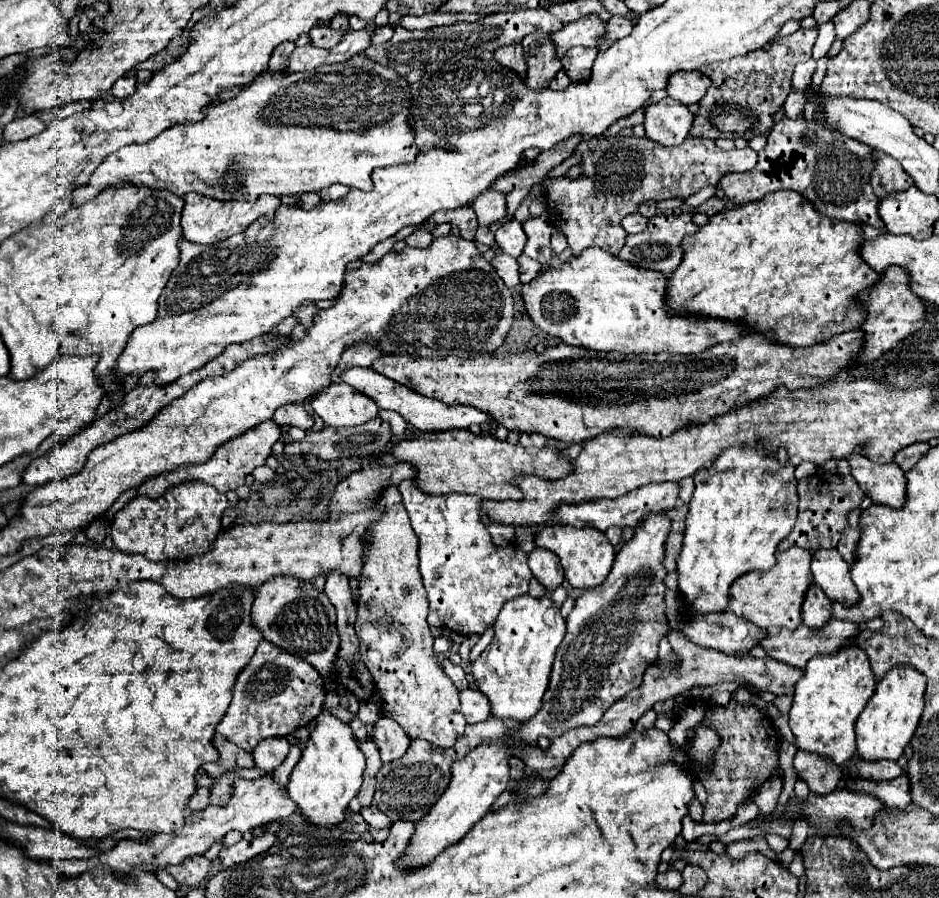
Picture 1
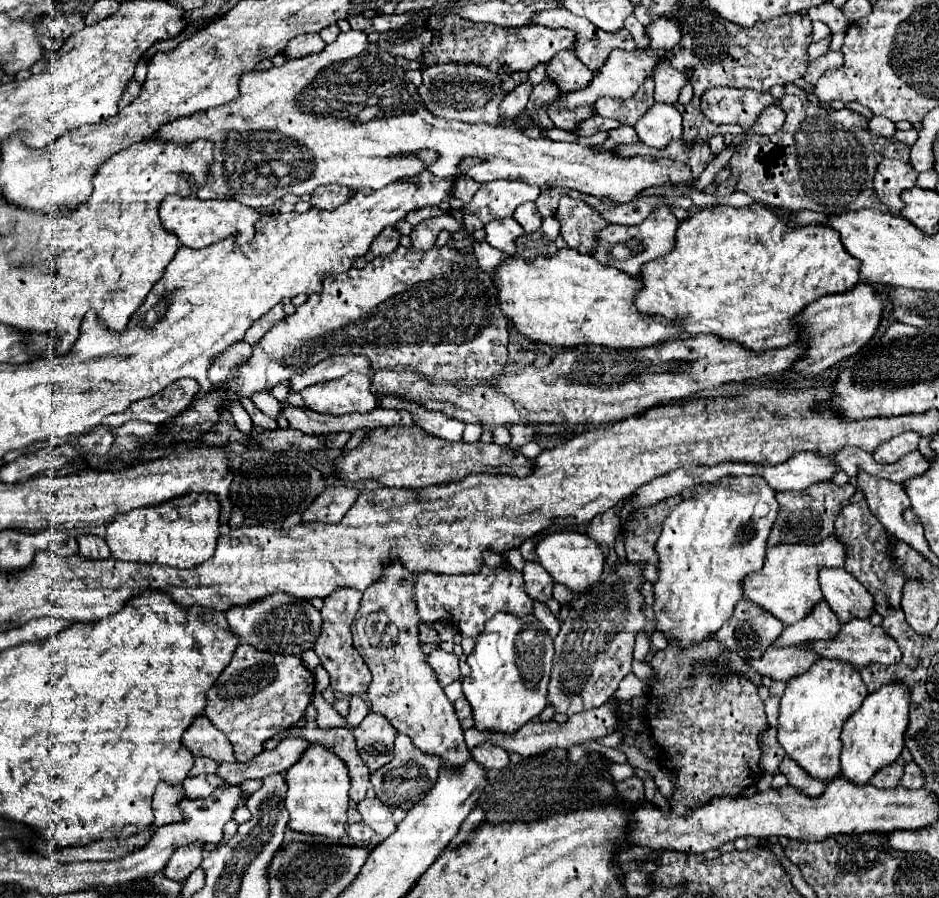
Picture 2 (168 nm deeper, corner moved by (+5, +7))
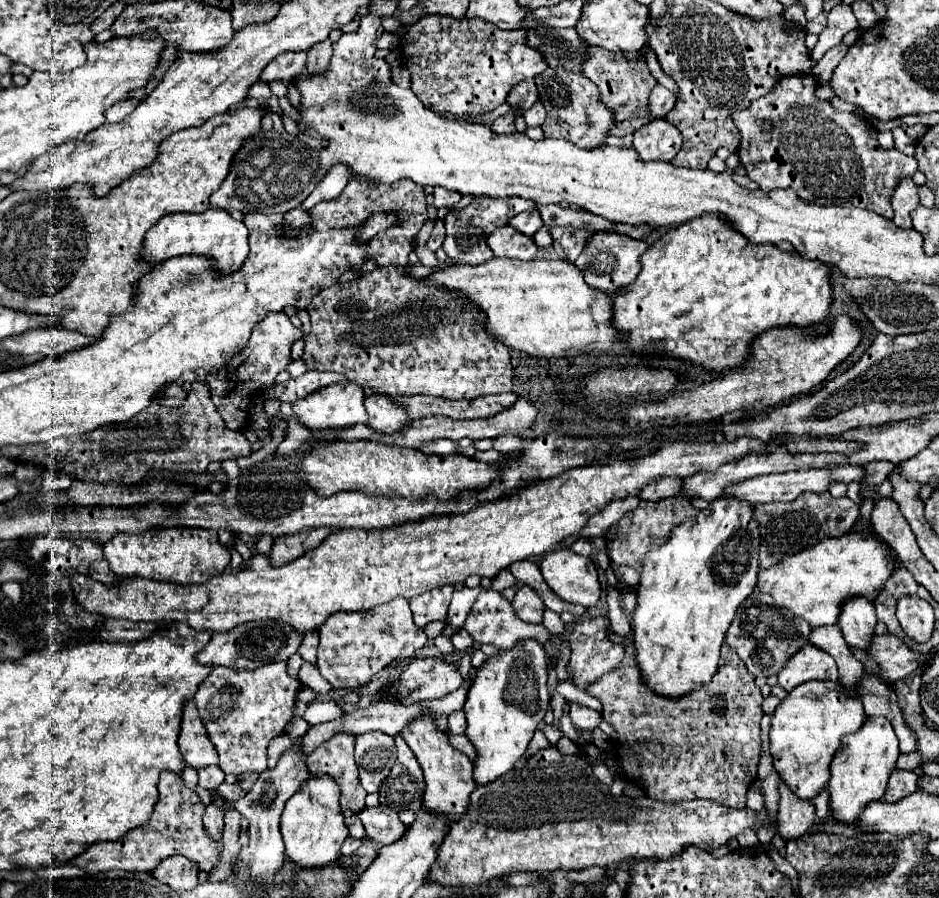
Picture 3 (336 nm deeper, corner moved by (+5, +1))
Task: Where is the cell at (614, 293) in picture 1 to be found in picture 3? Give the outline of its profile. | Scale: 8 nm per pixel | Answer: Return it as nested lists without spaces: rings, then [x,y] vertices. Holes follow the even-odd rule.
[[[491,258],[485,264],[451,264],[443,270],[437,270],[425,278],[429,286],[443,286],[455,290],[463,296],[465,302],[485,312],[485,328],[491,336],[501,340],[507,348],[517,352],[527,352],[537,358],[567,358],[583,352],[601,352],[607,350],[619,332],[611,326],[611,298],[603,290],[593,290],[581,278],[581,272],[575,264],[565,260],[509,260],[509,258]]]

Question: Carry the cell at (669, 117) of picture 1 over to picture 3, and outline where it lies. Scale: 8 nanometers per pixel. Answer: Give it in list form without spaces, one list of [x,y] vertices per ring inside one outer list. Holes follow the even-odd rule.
[[[663,118],[651,120],[649,124],[637,128],[633,136],[635,136],[633,148],[637,150],[643,162],[651,160],[671,162],[681,148],[681,132]]]

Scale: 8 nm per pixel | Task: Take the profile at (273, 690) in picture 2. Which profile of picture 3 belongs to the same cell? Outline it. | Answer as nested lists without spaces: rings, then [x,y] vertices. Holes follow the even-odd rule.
[[[273,662],[257,670],[215,668],[199,686],[195,704],[213,742],[219,768],[225,774],[261,774],[267,768],[267,744],[279,736],[293,718],[293,704],[301,684],[287,674],[285,662]]]

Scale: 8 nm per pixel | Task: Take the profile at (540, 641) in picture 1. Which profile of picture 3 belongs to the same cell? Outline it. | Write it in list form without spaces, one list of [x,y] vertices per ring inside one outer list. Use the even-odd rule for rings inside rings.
[[[521,642],[513,650],[499,650],[497,656],[477,668],[463,708],[467,718],[465,736],[477,750],[477,758],[473,760],[473,780],[477,786],[485,786],[509,772],[525,754],[533,732],[543,722],[549,706],[545,660],[541,644]]]

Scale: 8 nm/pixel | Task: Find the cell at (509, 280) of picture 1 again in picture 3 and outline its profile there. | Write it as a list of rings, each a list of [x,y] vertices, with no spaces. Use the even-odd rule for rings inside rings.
[[[475,198],[467,208],[453,210],[445,216],[447,236],[443,242],[443,250],[453,262],[467,262],[467,264],[483,264],[493,258],[493,252],[487,246],[487,236],[495,230],[495,226],[505,226],[507,220],[523,210],[535,208],[535,202],[521,200],[521,198]]]

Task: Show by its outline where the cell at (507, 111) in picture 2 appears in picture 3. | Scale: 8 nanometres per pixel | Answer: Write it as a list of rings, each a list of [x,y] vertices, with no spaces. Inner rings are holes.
[[[513,112],[497,118],[493,124],[491,124],[491,132],[495,134],[513,134],[515,132],[515,126],[513,126]]]

